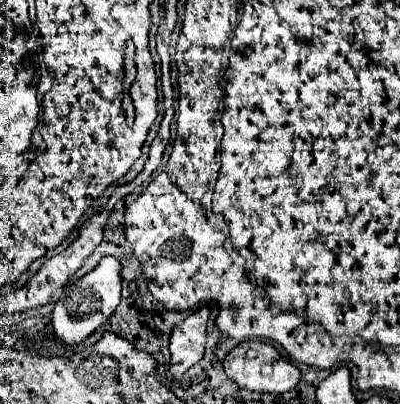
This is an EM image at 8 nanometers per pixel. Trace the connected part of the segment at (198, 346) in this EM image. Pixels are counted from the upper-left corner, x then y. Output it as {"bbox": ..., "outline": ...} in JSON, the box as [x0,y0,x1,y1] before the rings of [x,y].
{"bbox":[170,306,210,378],"outline":[[[202,306],[198,312],[190,314],[184,322],[172,328],[170,334],[170,378],[182,378],[182,374],[194,366],[204,356],[206,344],[206,322],[210,308]]]}

